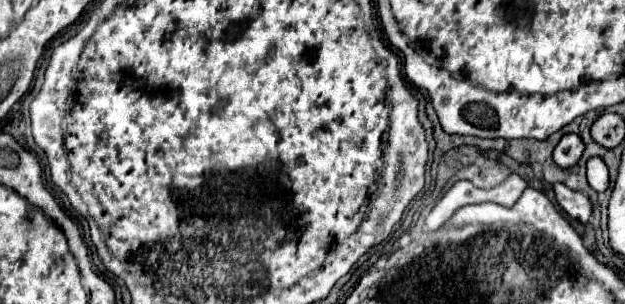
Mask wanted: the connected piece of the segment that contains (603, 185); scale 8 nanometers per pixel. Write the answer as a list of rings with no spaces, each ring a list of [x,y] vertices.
[[[599,156],[589,158],[589,162],[587,162],[587,180],[589,180],[589,186],[593,190],[597,190],[597,192],[607,190],[609,170],[607,170],[607,164],[603,162],[603,158],[599,158]]]

